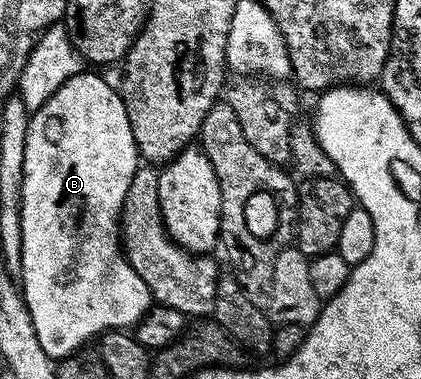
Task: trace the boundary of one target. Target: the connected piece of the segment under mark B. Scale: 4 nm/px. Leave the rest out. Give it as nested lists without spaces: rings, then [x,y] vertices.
[[[81,71],[72,78],[66,79],[46,100],[45,105],[29,116],[26,131],[26,159],[22,183],[22,271],[18,281],[22,286],[24,302],[30,311],[30,319],[34,323],[34,331],[38,331],[38,343],[42,343],[42,351],[46,351],[46,355],[53,359],[72,356],[83,346],[80,344],[90,340],[92,336],[95,338],[105,331],[124,331],[129,327],[135,327],[154,304],[146,283],[138,279],[138,271],[134,271],[134,267],[130,267],[130,263],[125,259],[120,240],[122,203],[126,199],[126,191],[130,188],[130,179],[134,179],[134,171],[138,168],[138,150],[134,143],[134,135],[130,131],[130,119],[119,92],[113,86],[111,89],[96,74],[99,72],[88,72],[92,73]]]

